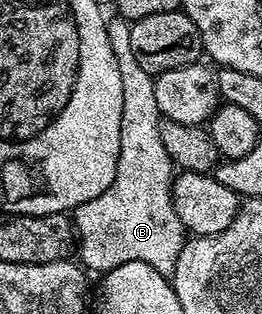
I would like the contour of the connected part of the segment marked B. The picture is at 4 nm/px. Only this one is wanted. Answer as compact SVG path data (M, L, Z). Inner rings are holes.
M123 17L109 18L107 46L114 49L114 70L122 73L122 129L118 136L116 152L116 172L114 181L98 197L86 199L82 205L74 208L74 228L78 236L79 262L89 272L103 273L118 269L118 265L126 265L126 261L146 261L146 265L154 265L158 273L172 276L178 265L178 253L182 253L186 242L186 232L182 221L178 221L178 213L174 213L172 204L172 180L174 164L172 156L166 153L166 145L162 145L160 125L162 116L158 109L158 101L154 98L155 78L138 65L130 45L130 23Z

